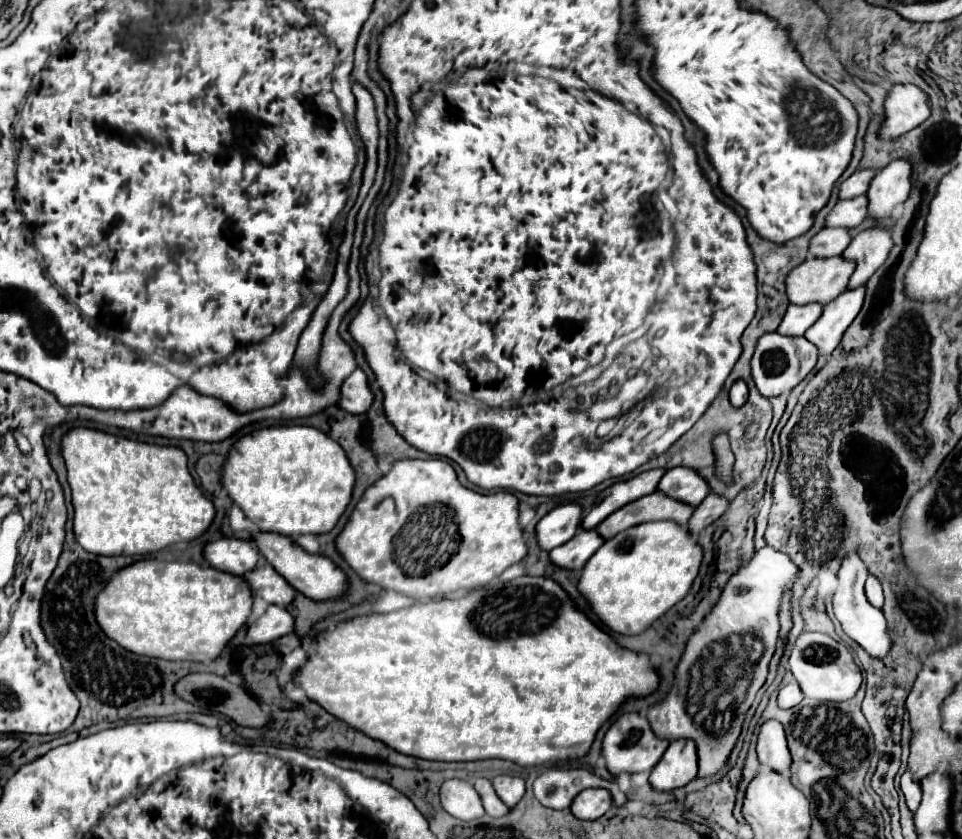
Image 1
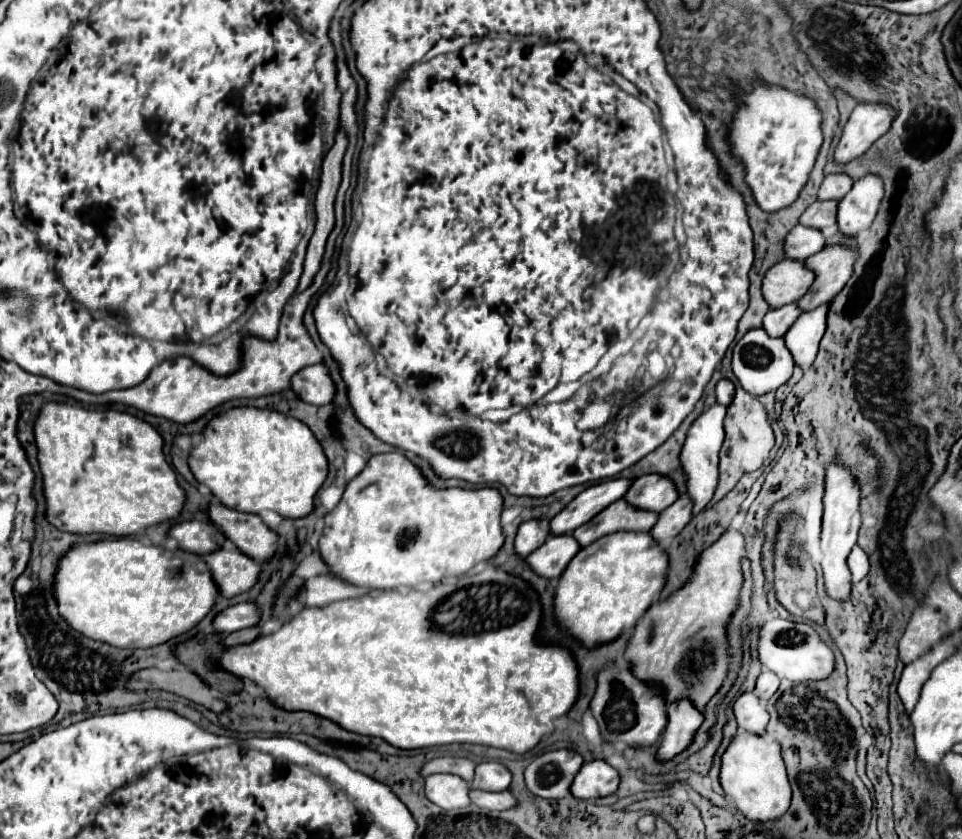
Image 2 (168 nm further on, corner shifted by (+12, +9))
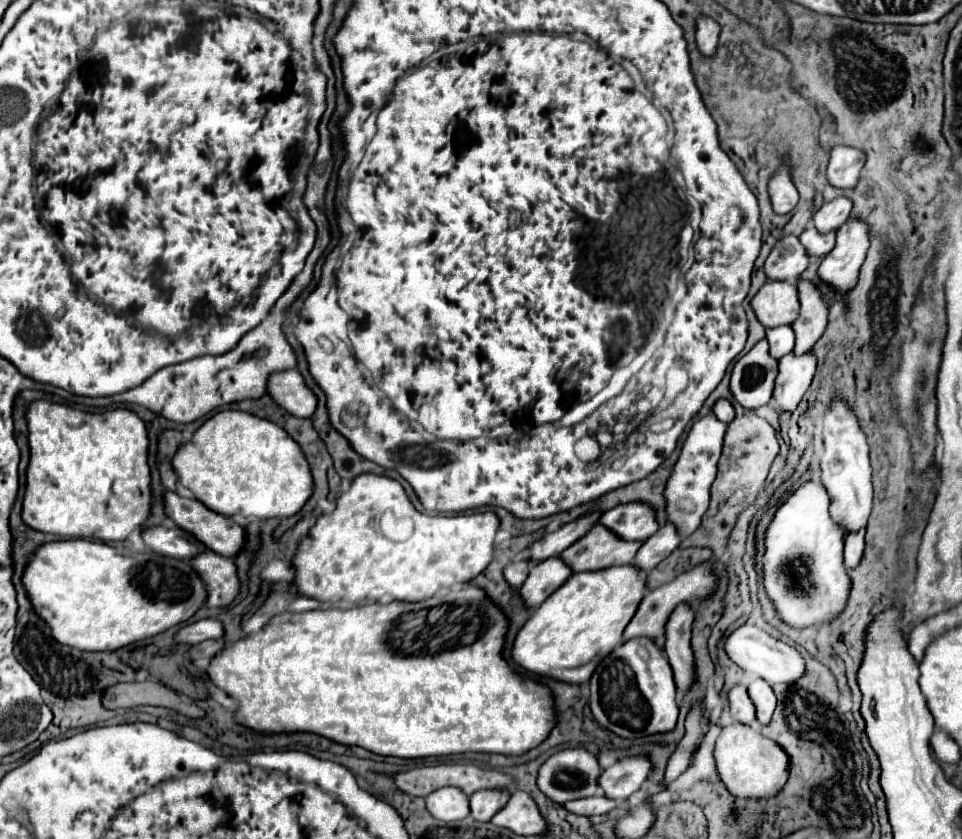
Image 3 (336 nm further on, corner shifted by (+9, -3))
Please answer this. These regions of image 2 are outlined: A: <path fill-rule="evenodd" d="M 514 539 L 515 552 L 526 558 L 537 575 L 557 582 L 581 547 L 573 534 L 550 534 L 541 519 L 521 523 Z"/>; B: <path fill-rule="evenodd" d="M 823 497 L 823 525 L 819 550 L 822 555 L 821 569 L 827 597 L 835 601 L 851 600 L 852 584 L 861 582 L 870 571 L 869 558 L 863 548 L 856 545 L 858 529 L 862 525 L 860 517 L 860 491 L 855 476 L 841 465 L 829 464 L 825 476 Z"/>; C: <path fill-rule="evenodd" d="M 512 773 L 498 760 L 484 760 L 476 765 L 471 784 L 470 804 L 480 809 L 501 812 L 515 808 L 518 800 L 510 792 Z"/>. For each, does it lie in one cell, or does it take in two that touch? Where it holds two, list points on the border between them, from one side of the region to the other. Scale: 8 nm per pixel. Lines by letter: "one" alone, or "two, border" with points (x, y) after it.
A: two, border (550, 534), (538, 546), (525, 557)
B: two, border (855, 544), (846, 558), (852, 583)
C: two, border (471, 787), (490, 791), (509, 790)

